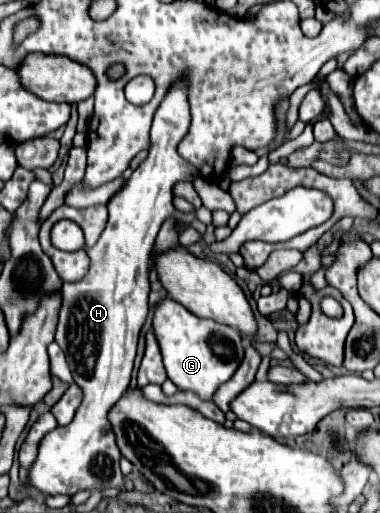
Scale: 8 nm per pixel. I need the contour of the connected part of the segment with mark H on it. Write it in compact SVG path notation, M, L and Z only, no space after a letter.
M177 80L167 90L153 116L149 156L131 174L121 192L109 200L107 228L97 244L87 250L91 258L89 272L79 282L62 284L63 306L55 342L63 348L73 380L83 390L83 402L71 424L57 426L45 434L39 444L39 454L27 472L27 484L45 496L73 496L79 490L123 486L123 474L119 470L121 452L115 444L107 412L127 390L131 380L137 338L149 312L147 276L157 232L169 216L187 224L195 218L195 214L181 214L171 202L173 184L181 180L193 182L197 178L197 170L177 154L177 144L185 138L191 124L187 94L187 80Z

